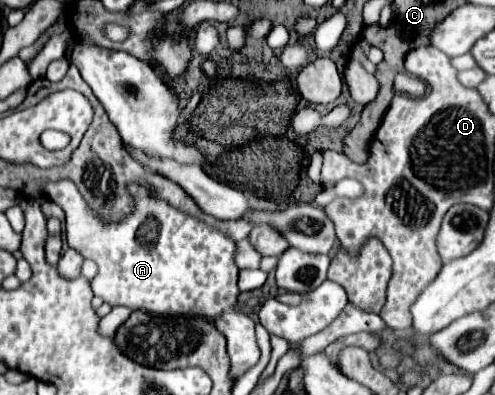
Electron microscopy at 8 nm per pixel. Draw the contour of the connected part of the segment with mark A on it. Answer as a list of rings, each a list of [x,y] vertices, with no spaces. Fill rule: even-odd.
[[[71,179],[47,181],[43,183],[45,195],[57,203],[65,211],[65,229],[67,229],[67,243],[75,249],[81,249],[87,259],[93,259],[99,267],[97,277],[91,281],[93,293],[103,297],[103,301],[111,305],[125,305],[129,309],[141,309],[147,313],[157,315],[203,315],[215,323],[215,327],[227,339],[227,353],[231,357],[231,375],[237,379],[249,367],[259,361],[259,345],[255,339],[255,323],[251,317],[239,317],[241,313],[235,311],[235,301],[239,295],[237,289],[237,273],[239,267],[235,265],[235,251],[237,243],[221,233],[219,229],[187,215],[161,201],[149,193],[139,183],[129,183],[129,195],[133,197],[133,211],[119,219],[119,221],[103,221],[101,213],[97,213],[79,193],[77,185]]]

